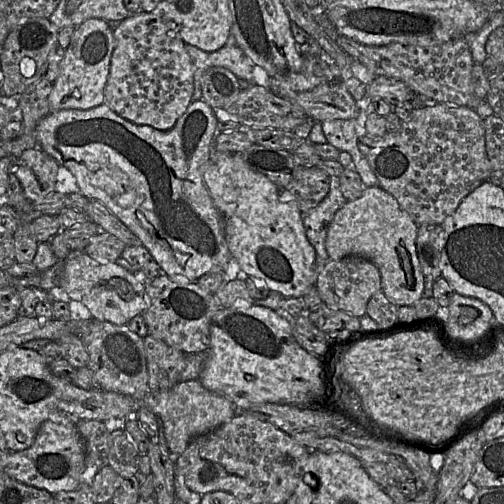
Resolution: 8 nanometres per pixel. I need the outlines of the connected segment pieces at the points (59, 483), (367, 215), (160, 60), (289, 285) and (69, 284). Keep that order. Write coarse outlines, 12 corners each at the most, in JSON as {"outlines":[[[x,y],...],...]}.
{"outlines":[[[52,410],[4,472],[51,494],[84,482],[86,449]],[[378,187],[334,215],[330,260],[379,270],[395,306],[423,297],[418,225]],[[140,12],[114,26],[105,103],[169,130],[192,102],[176,26]],[[234,153],[203,179],[246,277],[284,298],[316,252],[287,191]],[[84,251],[64,259],[59,297],[127,325],[146,309],[147,280]]]}

